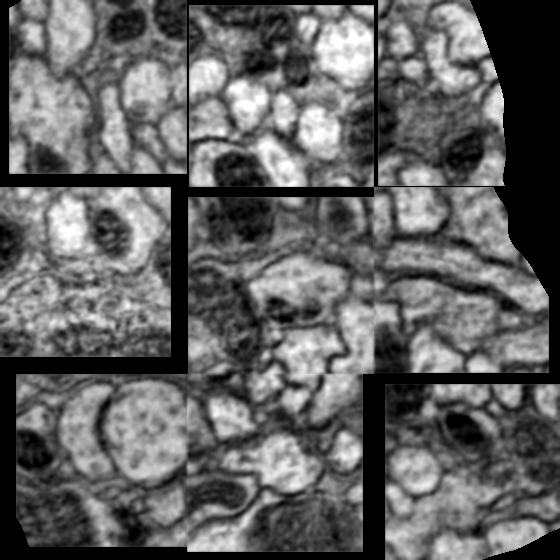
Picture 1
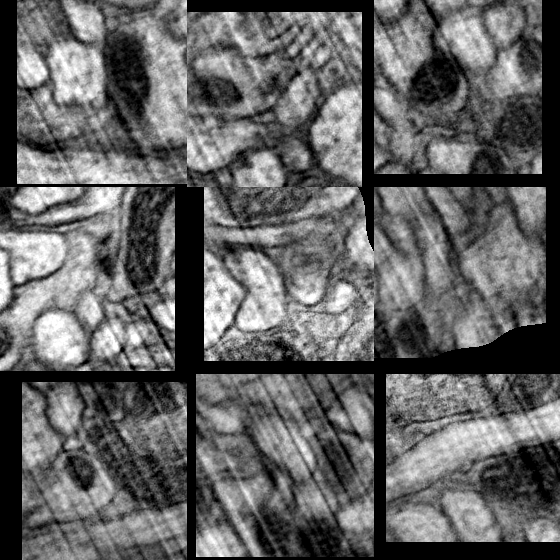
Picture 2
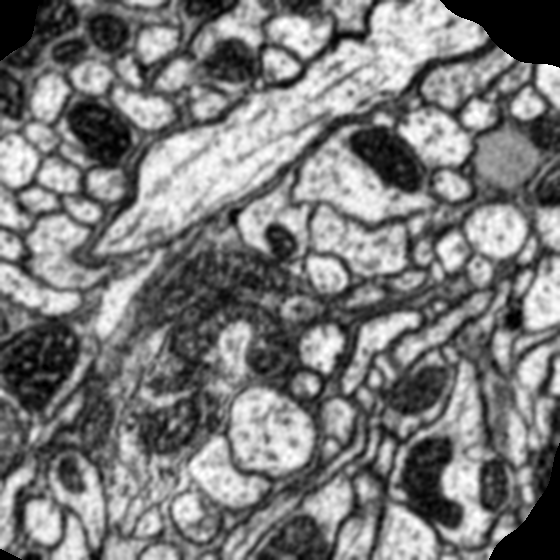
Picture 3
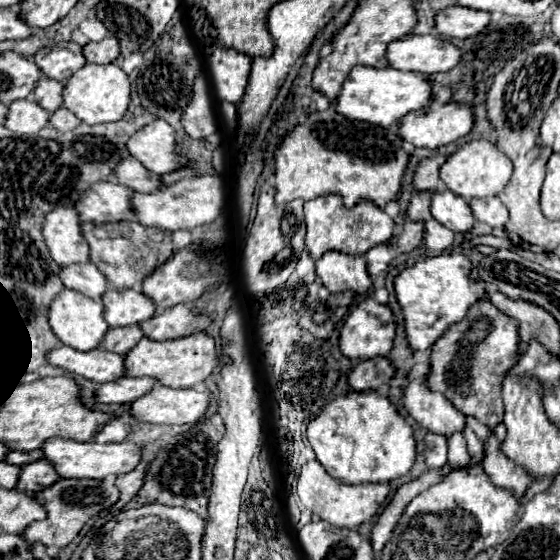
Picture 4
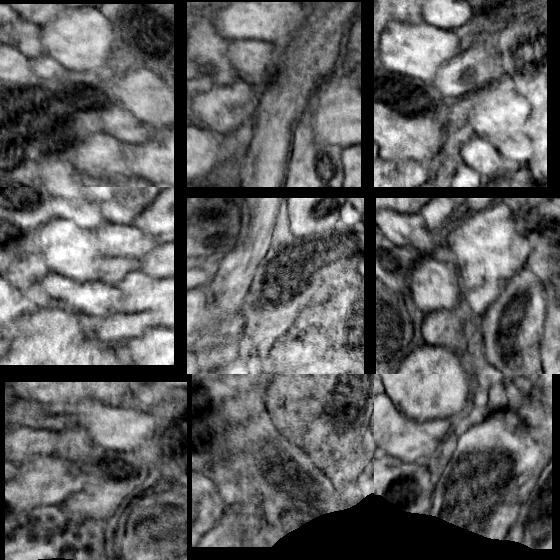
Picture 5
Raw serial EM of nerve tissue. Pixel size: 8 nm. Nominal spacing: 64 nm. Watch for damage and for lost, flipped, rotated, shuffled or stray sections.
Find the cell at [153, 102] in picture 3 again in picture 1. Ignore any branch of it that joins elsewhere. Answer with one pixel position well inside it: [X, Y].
[286, 172]

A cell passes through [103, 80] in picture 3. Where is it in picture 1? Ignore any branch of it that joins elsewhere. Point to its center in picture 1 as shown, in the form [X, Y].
[246, 103]

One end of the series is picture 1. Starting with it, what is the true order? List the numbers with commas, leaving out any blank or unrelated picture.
1, 5, 4, 2, 3

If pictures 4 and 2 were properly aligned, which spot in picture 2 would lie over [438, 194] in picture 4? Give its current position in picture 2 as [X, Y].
[102, 352]

